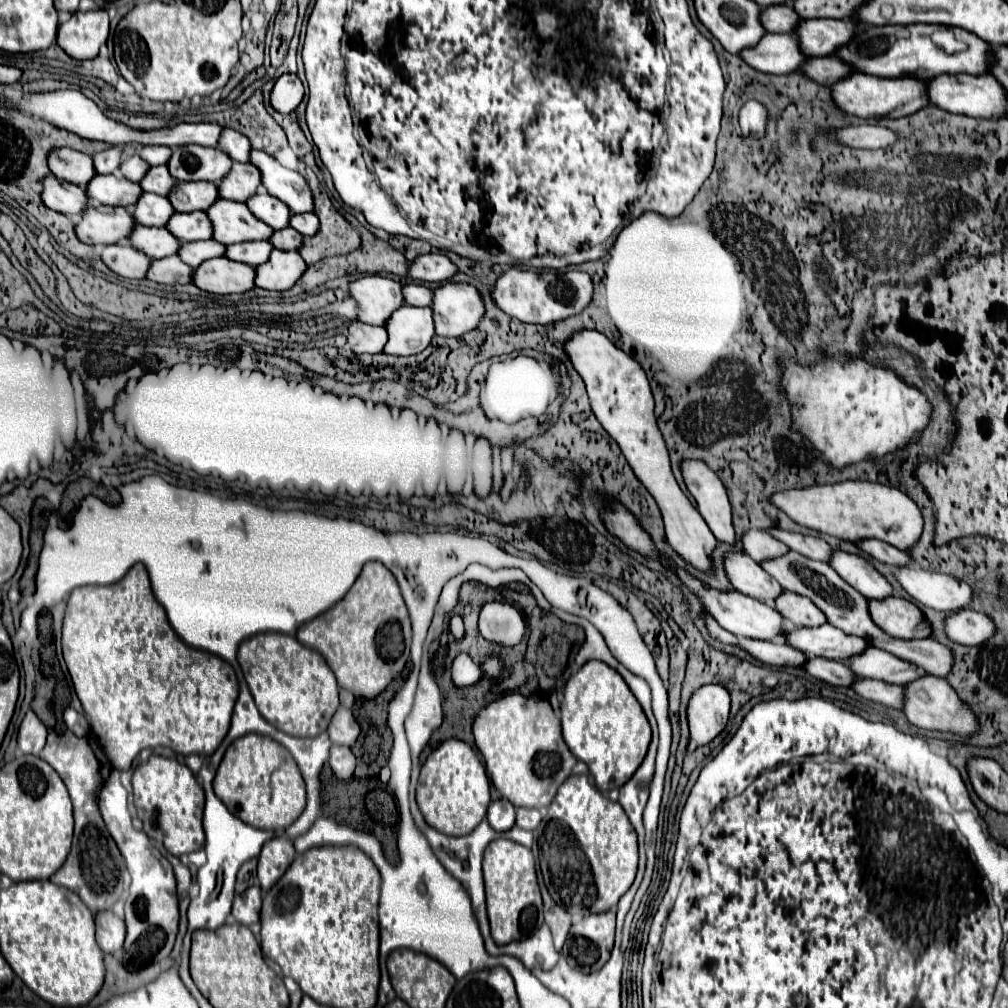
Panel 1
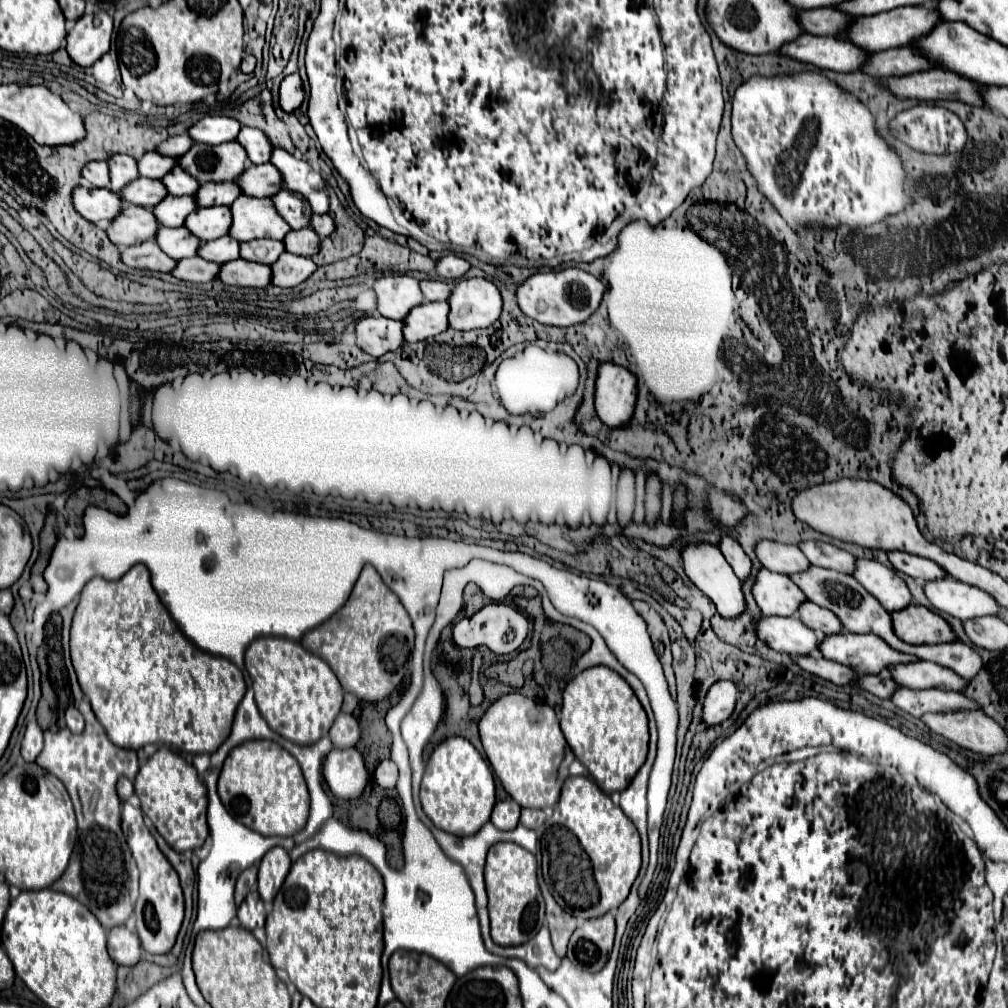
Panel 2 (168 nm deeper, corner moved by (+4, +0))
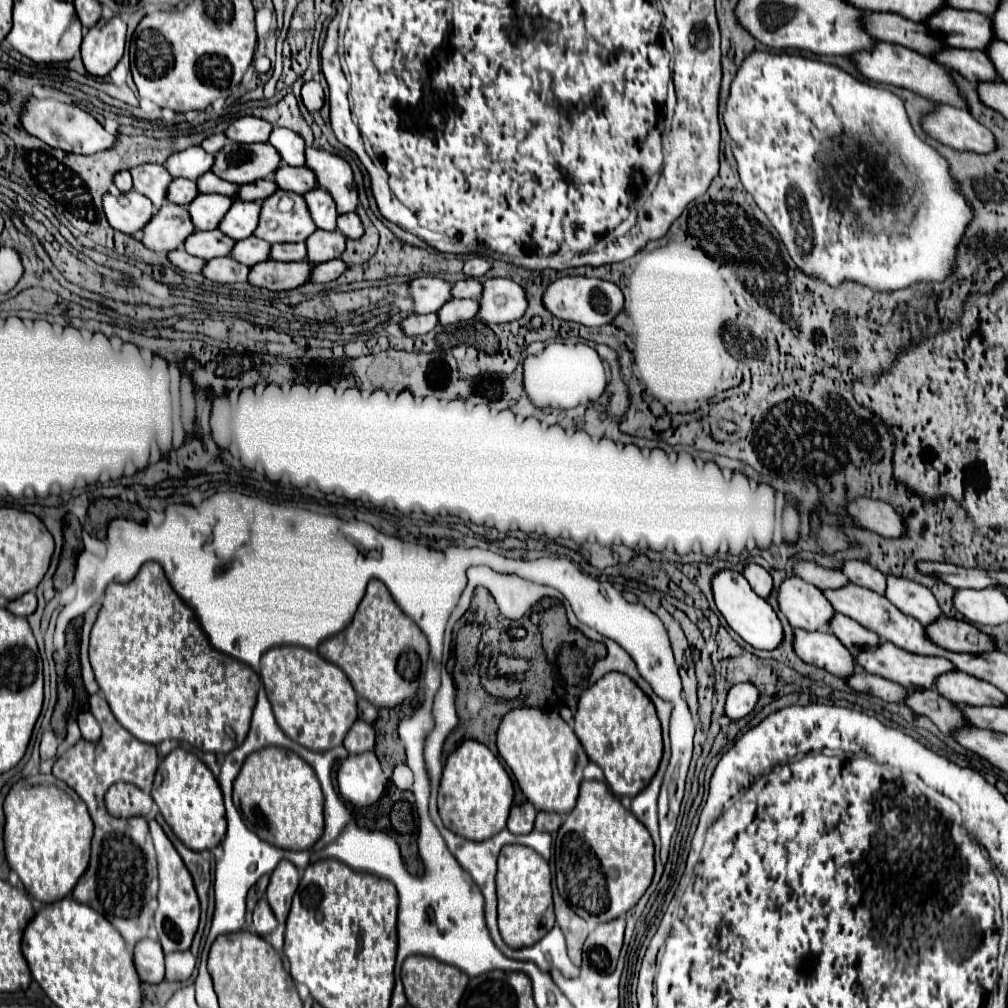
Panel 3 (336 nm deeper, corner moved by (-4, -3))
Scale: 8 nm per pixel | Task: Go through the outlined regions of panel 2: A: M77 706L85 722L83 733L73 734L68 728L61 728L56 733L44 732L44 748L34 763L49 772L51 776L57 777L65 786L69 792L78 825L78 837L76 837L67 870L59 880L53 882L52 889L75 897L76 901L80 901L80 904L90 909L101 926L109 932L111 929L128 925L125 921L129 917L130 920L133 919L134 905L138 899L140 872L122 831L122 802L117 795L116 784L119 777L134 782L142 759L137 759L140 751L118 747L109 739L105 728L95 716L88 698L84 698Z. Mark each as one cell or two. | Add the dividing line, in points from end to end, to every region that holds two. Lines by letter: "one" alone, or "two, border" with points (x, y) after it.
A: one

